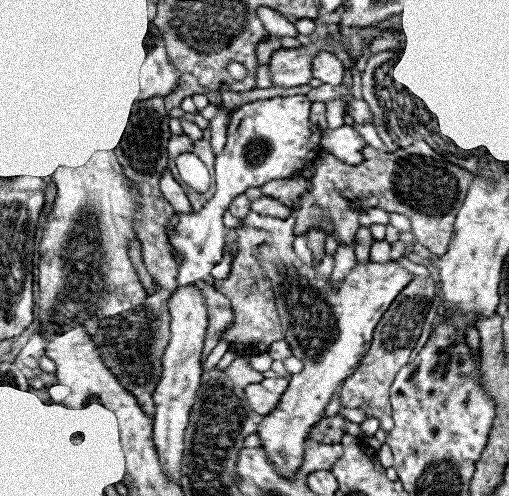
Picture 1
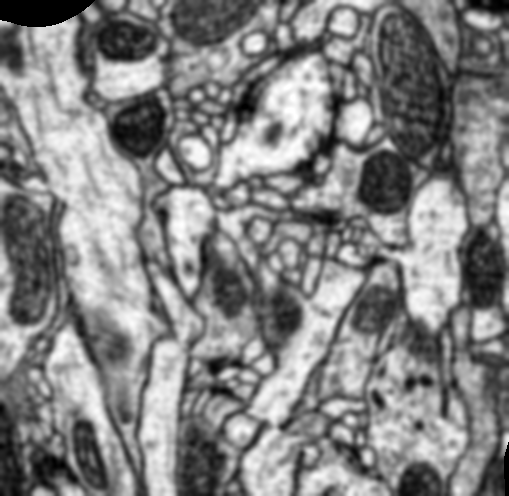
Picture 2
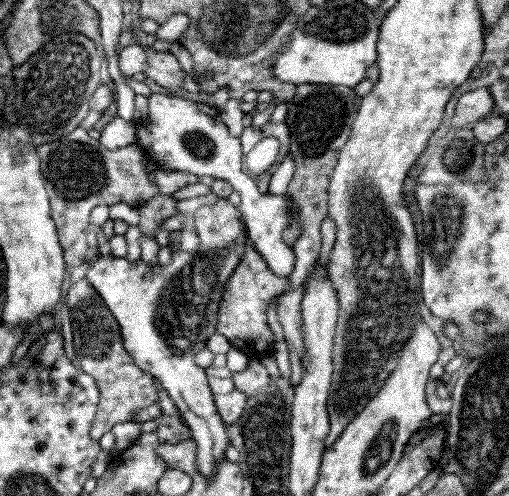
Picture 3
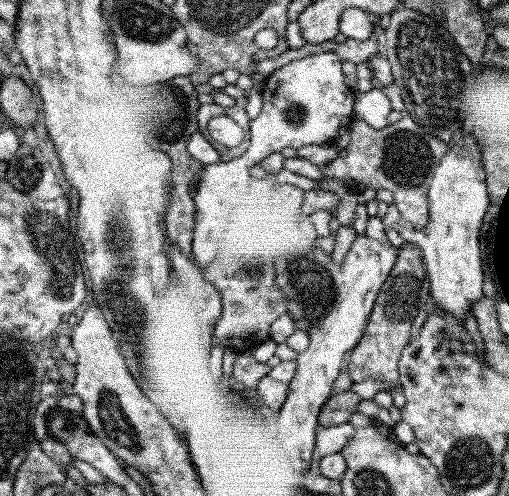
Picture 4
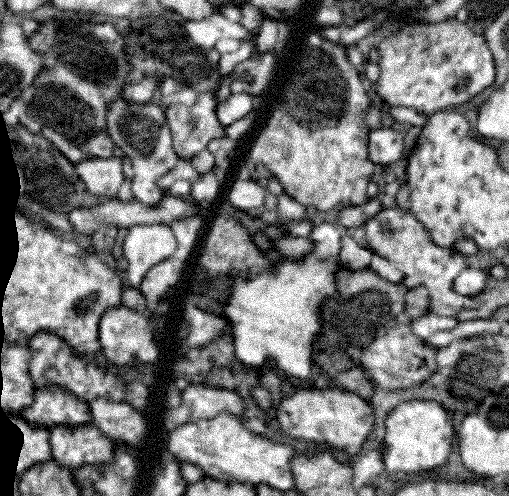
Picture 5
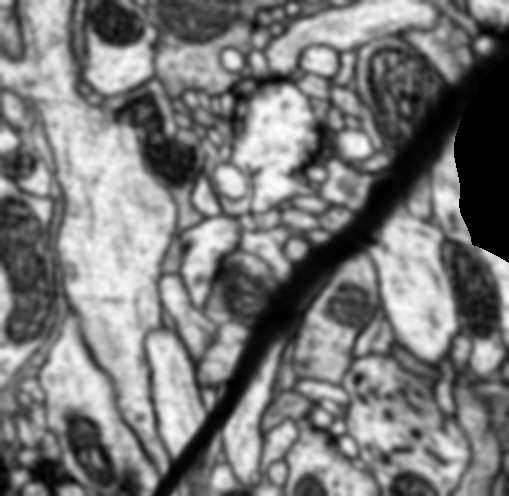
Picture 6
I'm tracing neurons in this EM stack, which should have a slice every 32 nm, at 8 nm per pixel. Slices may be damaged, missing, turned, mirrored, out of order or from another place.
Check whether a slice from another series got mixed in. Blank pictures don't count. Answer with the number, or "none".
5

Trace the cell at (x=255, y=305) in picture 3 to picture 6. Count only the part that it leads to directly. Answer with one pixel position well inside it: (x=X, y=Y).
(x=247, y=309)

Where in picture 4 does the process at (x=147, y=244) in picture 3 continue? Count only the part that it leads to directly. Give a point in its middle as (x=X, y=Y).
(x=343, y=243)

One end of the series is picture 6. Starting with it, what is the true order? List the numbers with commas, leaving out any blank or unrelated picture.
6, 2, 4, 1, 3

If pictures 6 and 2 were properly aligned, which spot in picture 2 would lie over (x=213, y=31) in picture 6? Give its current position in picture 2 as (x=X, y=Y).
(x=235, y=23)

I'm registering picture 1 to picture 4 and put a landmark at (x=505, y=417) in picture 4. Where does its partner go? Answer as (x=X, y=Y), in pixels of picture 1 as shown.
(x=477, y=445)

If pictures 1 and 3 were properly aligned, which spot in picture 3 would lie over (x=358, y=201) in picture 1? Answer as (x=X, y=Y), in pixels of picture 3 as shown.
(x=138, y=201)

